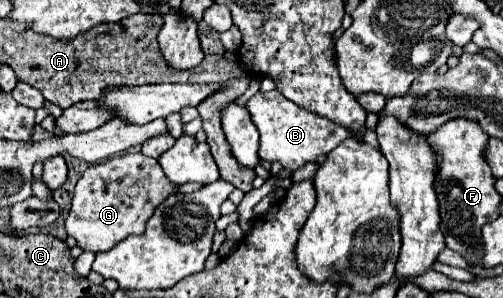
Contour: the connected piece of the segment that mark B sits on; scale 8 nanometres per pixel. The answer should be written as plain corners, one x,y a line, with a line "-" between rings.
260,91
256,93
248,103
246,109
252,115
254,125
260,131
260,159
268,163
282,163
282,167
296,171
298,167
316,161
320,155
328,155
336,145
340,145
350,133
336,125
334,121
328,121
328,117
320,117
316,113
308,113
300,109
296,103
288,101
284,95
274,91

